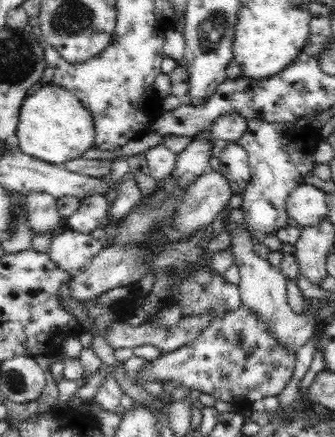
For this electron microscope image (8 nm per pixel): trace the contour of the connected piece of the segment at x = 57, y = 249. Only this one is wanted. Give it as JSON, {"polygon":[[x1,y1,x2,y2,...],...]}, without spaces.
{"polygon":[[66,228,51,238,49,259,71,277,80,272,103,249,103,244,90,234,70,232]]}

